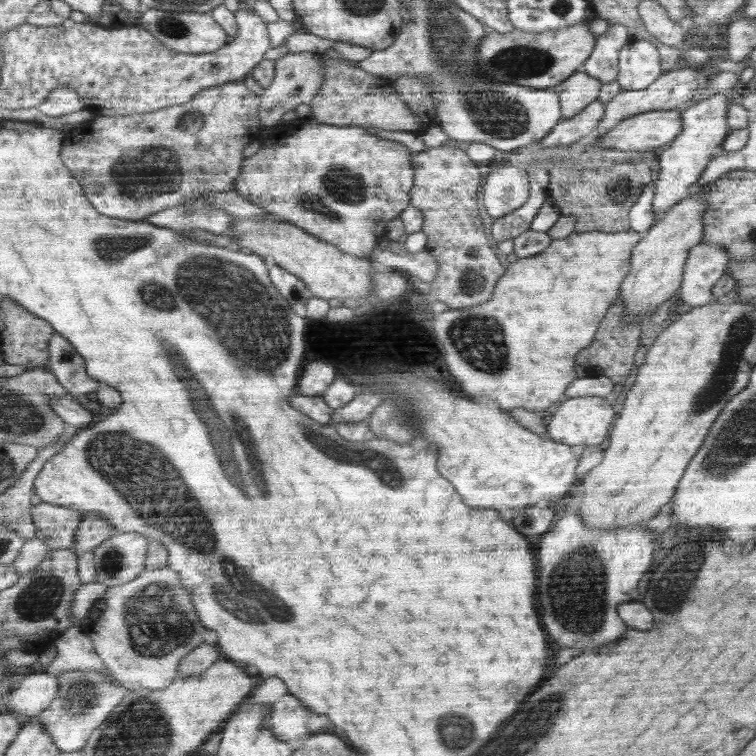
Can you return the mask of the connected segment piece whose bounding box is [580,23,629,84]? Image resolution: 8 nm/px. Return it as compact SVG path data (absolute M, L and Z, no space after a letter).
M616 23L610 25L601 36L597 36L597 44L590 54L589 60L580 70L602 83L614 82L619 75L619 54L622 47L629 41L626 25Z

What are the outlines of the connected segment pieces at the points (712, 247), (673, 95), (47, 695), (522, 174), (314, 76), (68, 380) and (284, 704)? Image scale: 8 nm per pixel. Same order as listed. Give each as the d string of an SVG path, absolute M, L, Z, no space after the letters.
M702 243L694 246L686 262L678 296L692 307L714 302L711 290L729 262L730 257L722 245Z
M682 66L678 70L671 70L662 73L650 86L644 90L621 90L612 100L606 103L606 111L598 125L594 127L596 140L602 138L606 132L611 132L620 122L628 118L647 113L650 111L682 109L692 102L695 93L700 90L697 82L697 68L692 66Z
M27 673L20 686L5 698L3 707L10 713L19 713L25 720L44 711L53 702L58 691L58 674Z
M516 166L487 168L488 176L483 187L482 202L494 220L519 209L529 197L527 170Z
M287 52L286 56L275 61L272 82L260 94L258 118L261 119L262 126L278 125L284 113L296 110L300 104L309 104L324 81L324 66L320 66L320 61L322 58L317 52L296 52L296 54Z
M55 333L49 343L50 371L57 376L68 396L77 398L80 394L96 393L107 386L94 379L85 366L85 359L64 336Z
M282 696L280 700L269 705L270 714L264 718L262 727L270 727L270 731L278 739L295 740L298 743L302 740L302 736L308 734L308 728L306 728L308 712L294 696Z

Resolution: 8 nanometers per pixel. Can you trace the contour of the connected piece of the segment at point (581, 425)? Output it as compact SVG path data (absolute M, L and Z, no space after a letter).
M586 396L567 398L566 402L559 403L556 413L548 415L546 420L546 431L550 433L552 441L566 443L579 447L596 447L610 432L614 422L614 408L606 397Z

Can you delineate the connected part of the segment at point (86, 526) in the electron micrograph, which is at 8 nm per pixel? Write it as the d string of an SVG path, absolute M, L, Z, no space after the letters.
M96 511L86 513L78 526L73 550L78 555L93 551L100 543L115 533L112 523L102 517L100 513Z

